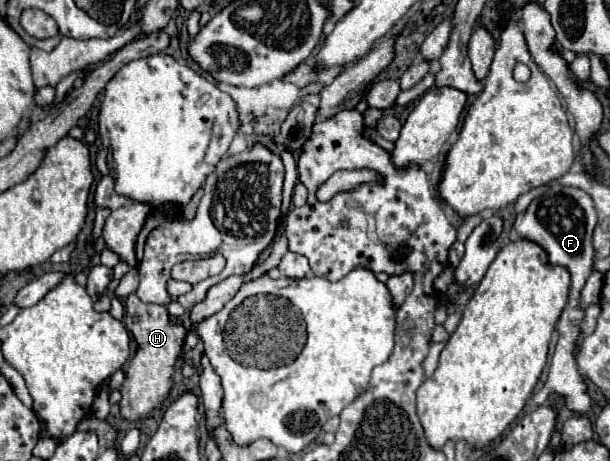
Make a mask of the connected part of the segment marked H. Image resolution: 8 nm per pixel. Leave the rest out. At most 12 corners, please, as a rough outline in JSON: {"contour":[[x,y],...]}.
{"contour":[[125,300],[137,342],[121,414],[147,418],[173,386],[187,330],[165,306]]}

